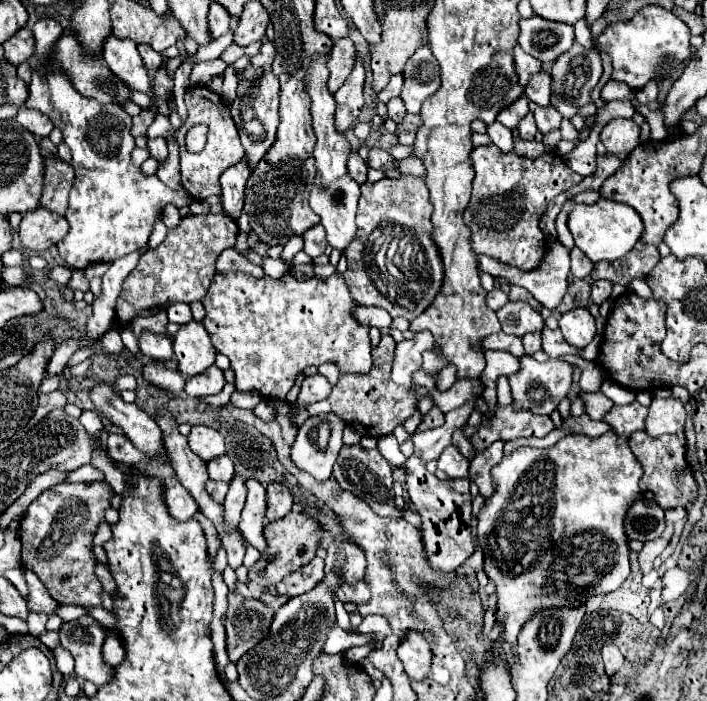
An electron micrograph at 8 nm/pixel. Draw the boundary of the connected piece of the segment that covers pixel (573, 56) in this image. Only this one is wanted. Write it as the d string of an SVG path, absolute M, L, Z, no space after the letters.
M575 42L573 48L569 52L561 54L553 64L551 106L555 106L563 118L573 118L575 114L579 114L579 108L587 106L591 102L591 92L597 86L601 72L603 72L603 68L601 68L601 58L599 58L597 50L585 50Z

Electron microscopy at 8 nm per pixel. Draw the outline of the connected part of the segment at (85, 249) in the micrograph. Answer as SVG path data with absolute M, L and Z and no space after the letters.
M63 70L33 72L25 106L49 116L53 126L61 130L63 142L73 154L71 166L75 168L75 182L65 216L69 232L57 244L59 256L73 270L83 270L93 262L113 262L119 256L139 250L147 244L161 208L167 204L177 204L177 208L181 208L193 202L183 188L175 192L157 176L143 176L141 170L131 164L131 152L135 148L131 116L117 104L99 104L97 100L75 92Z

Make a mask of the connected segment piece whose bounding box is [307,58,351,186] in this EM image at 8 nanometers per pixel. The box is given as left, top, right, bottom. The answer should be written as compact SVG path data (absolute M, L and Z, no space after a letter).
M327 58L325 60L313 60L313 68L309 70L309 76L307 76L307 82L309 82L307 90L311 96L311 120L313 120L313 130L317 136L313 156L315 156L315 166L321 172L323 186L327 186L329 182L335 182L347 174L347 158L351 154L349 140L345 138L345 134L337 132L337 126L335 126L335 98L327 90L329 70L327 70L325 62L327 62Z

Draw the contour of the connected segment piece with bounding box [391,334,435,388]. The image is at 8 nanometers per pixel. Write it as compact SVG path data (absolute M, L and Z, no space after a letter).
M417 334L413 340L403 340L397 344L395 360L391 368L391 380L399 386L413 388L413 374L421 370L421 358L425 350L435 346L435 338L431 334Z

